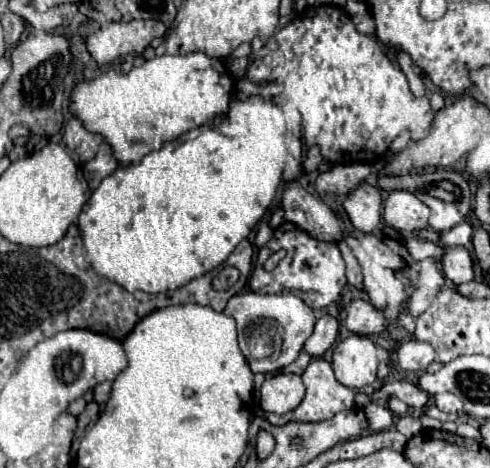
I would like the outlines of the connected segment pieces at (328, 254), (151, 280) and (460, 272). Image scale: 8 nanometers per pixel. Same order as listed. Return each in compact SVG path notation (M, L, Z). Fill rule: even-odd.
M289 223L277 227L271 243L275 243L275 247L271 247L271 251L285 249L287 257L271 273L267 273L263 267L255 267L253 273L251 273L251 279L249 279L251 291L255 291L255 293L293 291L311 309L327 307L333 301L340 299L342 289L347 285L347 277L345 276L345 261L343 261L340 250L335 243L317 241L311 235L307 235L305 231L301 231L301 229L297 229L295 225L289 225ZM305 293L317 293L317 295L305 295Z
M251 95L245 101L231 101L229 103L229 111L225 115L225 119L219 124L204 124L187 135L197 135L195 139L187 139L185 143L181 143L177 147L177 141L171 141L167 145L163 145L163 149L149 153L141 159L141 163L131 165L131 167L119 167L113 175L105 177L101 181L101 185L93 191L91 199L85 203L81 215L79 215L79 229L83 235L83 247L85 247L85 259L93 265L93 269L97 273L101 273L103 277L119 283L121 287L125 287L127 291L147 291L147 293L161 293L161 291L169 291L169 289L179 289L183 285L187 285L191 279L205 275L207 271L211 271L213 267L221 265L229 253L243 241L249 237L249 233L255 229L267 211L267 207L271 205L273 197L276 196L278 187L281 185L281 173L283 173L283 163L285 163L285 155L287 155L287 147L285 147L285 119L283 119L283 111L281 107L277 107L269 97L263 95Z
M447 247L441 257L441 271L453 285L473 279L473 261L463 247Z

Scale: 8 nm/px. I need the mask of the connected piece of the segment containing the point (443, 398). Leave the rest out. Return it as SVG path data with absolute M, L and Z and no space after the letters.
M439 393L433 397L433 401L445 413L457 413L457 415L463 413L463 403L453 393Z

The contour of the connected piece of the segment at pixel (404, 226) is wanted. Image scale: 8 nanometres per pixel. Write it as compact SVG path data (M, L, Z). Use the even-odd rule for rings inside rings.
M395 191L389 193L389 197L385 199L383 219L393 229L413 233L427 227L429 209L413 193Z

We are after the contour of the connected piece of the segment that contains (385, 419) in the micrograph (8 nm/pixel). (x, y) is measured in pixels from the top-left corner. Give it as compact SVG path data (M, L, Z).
M369 403L363 407L363 411L367 415L367 423L369 423L371 431L383 431L383 429L393 425L393 413L389 411L387 405Z

